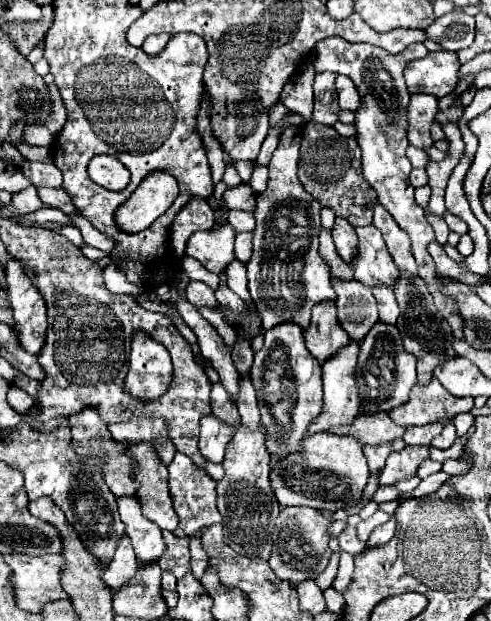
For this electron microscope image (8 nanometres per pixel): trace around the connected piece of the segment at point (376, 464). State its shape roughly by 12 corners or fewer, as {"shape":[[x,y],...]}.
{"shape":[[403,440],[385,446],[365,446],[371,472],[381,470],[391,450],[401,450]]}

